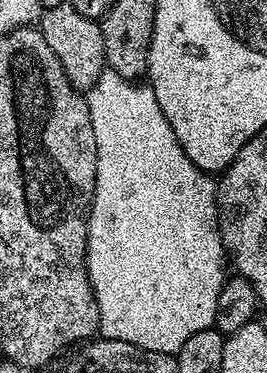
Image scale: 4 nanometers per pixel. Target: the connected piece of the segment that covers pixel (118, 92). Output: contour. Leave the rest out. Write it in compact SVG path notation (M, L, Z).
M107 68L105 73L91 89L86 97L88 111L92 115L92 131L96 135L96 187L94 202L90 205L90 226L86 236L86 270L90 276L90 286L98 308L98 333L108 339L116 339L120 343L132 343L144 351L169 353L177 355L180 347L196 335L196 331L204 331L213 326L216 319L216 299L220 299L220 287L228 273L226 249L222 246L222 227L218 223L218 190L211 174L200 171L188 155L184 155L184 147L176 139L176 131L164 119L164 111L160 111L160 103L156 103L154 88L149 83L139 83L124 79L124 75L116 75L116 71Z

